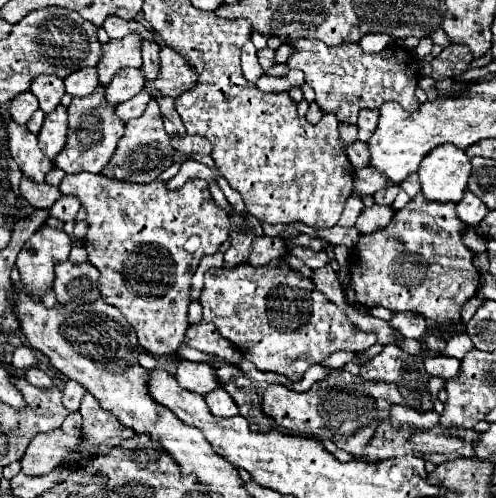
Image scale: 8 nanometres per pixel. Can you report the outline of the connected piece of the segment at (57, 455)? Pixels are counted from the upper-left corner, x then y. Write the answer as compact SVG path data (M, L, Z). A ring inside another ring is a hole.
M75 412L65 418L61 428L39 434L31 440L27 454L21 460L23 472L29 476L49 474L55 466L63 464L67 454L79 450L81 438L81 416Z

